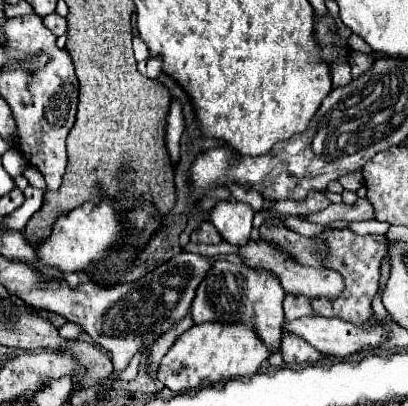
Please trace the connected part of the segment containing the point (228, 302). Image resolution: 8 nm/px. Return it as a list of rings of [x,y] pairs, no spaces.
[[[216,260],[196,290],[196,296],[192,302],[192,318],[196,324],[244,322],[252,326],[258,332],[258,336],[276,352],[280,346],[278,342],[280,342],[280,332],[284,324],[282,300],[284,300],[284,290],[276,276],[246,268],[246,266],[238,266],[226,260]]]

